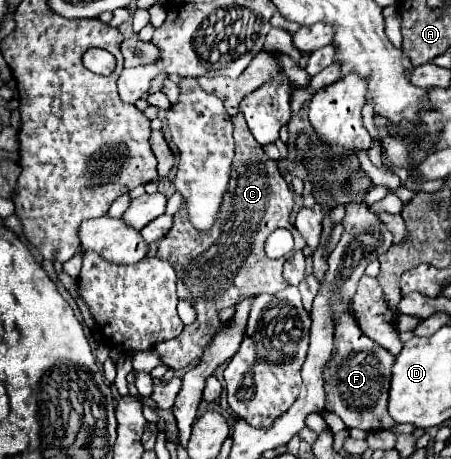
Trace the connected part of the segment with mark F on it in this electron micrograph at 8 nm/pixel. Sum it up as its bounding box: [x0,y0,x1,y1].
[325,310,395,432]

